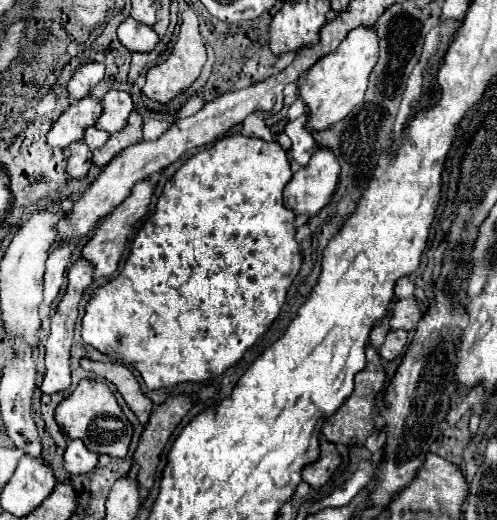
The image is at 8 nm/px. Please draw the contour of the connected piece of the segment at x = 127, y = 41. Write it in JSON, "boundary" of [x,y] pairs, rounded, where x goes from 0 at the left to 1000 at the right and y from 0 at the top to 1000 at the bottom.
{"boundary":[[[266,31],[237,50],[237,73],[262,100],[302,100],[318,81],[310,54],[274,42]]]}

